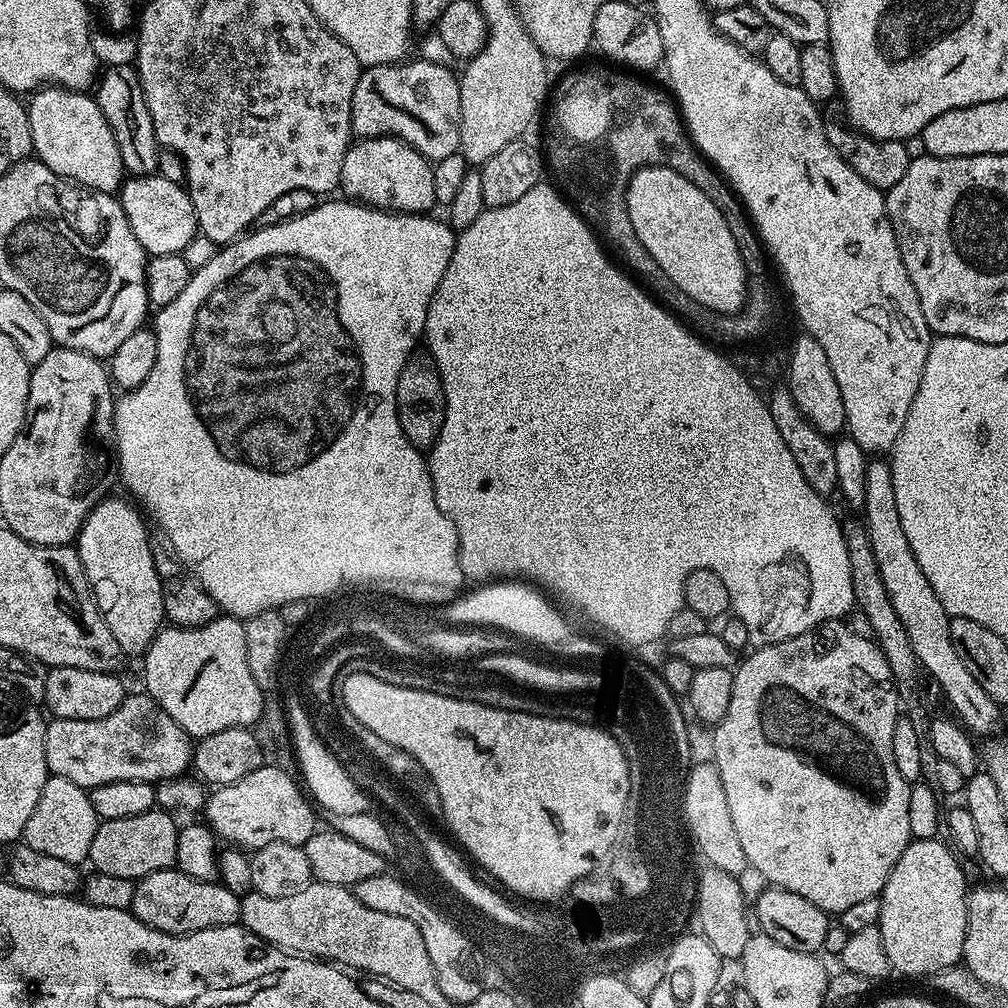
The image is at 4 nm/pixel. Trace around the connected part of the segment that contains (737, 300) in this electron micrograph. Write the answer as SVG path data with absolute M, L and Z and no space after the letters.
M661 164L642 167L631 173L628 178L628 188L624 191L624 201L626 202L626 224L632 227L632 232L636 235L636 240L641 244L643 251L650 257L654 258L654 262L658 262L658 266L662 270L662 274L666 278L670 278L670 282L674 282L674 286L678 286L678 290L682 290L682 294L686 294L690 298L694 298L694 302L698 302L704 308L708 308L712 312L727 312L736 314L743 309L748 299L748 282L750 273L746 267L746 261L742 258L742 254L738 250L738 242L734 240L734 235L730 234L730 228L726 224L726 218L723 217L721 210L710 202L710 198L706 198L706 194L702 194L702 190L698 190L698 186L686 178L676 173L674 170L664 167Z

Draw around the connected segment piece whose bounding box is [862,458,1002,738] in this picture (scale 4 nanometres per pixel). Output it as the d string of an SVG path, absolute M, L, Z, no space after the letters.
M872 458L868 461L862 523L868 529L874 559L878 561L878 574L882 574L882 586L886 586L886 594L894 606L894 611L898 613L898 618L902 618L902 626L906 626L906 635L910 637L910 646L914 646L914 654L921 669L940 687L949 706L953 708L951 711L969 733L977 737L991 737L995 733L992 731L995 730L996 723L1000 720L1001 705L996 704L994 698L990 698L990 694L982 690L982 686L978 686L974 674L966 670L962 658L958 658L958 650L954 650L954 638L950 638L948 611L942 606L942 602L938 602L934 586L930 586L926 574L922 574L922 566L918 566L918 558L914 558L910 542L906 542L902 518L898 518L892 466L887 459Z

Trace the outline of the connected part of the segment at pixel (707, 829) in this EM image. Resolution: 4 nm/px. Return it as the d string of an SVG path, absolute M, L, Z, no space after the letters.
M697 763L687 775L682 816L688 823L685 824L686 830L693 836L693 842L701 847L702 854L718 870L739 877L740 871L749 867L748 859L742 850L742 842L738 842L734 822L730 819L730 806L726 806L726 789L722 787L722 778L718 774L715 763L707 763Z

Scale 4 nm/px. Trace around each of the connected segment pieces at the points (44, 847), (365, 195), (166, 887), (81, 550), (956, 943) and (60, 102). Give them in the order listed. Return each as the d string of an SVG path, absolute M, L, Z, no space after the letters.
M49 775L46 786L42 786L42 795L38 797L38 806L34 806L30 822L26 822L22 840L42 854L80 866L90 854L90 842L94 842L97 823L98 817L88 792L70 782L70 778Z
M369 136L360 138L349 147L346 158L342 158L342 178L339 191L347 199L357 204L367 204L369 208L380 208L384 212L405 214L428 214L436 204L434 198L434 174L432 164L418 150L393 136Z
M174 868L158 870L135 881L131 911L146 926L175 936L189 936L198 930L240 924L241 897L224 883L195 880Z
M109 495L92 507L84 519L84 525L80 527L80 535L76 537L74 547L82 558L92 596L102 618L106 618L106 626L110 626L110 634L114 634L114 642L118 642L120 649L129 657L139 657L165 623L162 582L158 582L158 570L154 570L153 541L148 540L148 528L144 525L145 517L141 509L131 499L123 500L116 495Z
M943 839L912 840L906 846L902 858L890 870L890 878L879 898L882 902L879 929L886 946L886 958L890 958L893 969L904 976L933 976L938 970L955 968L961 963L966 938L966 906L970 884L964 881L957 853Z
M45 86L27 97L26 107L35 159L85 190L119 193L126 179L122 154L102 110L88 92Z

